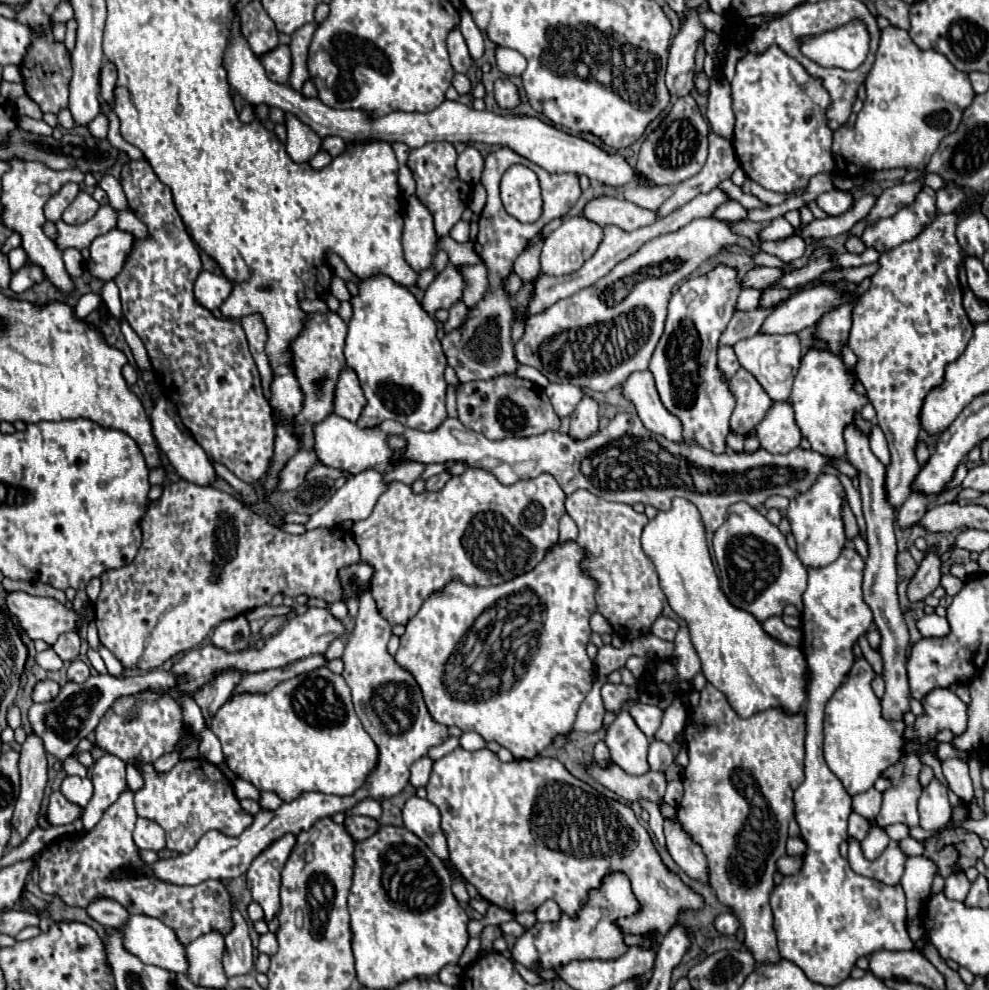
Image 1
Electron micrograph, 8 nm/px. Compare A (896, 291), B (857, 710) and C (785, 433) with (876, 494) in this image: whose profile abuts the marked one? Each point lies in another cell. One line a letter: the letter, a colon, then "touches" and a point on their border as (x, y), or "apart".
A: touches (886, 488)
B: touches (883, 716)
C: apart

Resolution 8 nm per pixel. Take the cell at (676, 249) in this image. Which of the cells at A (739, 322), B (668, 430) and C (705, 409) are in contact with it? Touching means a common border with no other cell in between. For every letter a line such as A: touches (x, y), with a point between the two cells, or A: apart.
A: apart
B: touches (633, 372)
C: touches (663, 326)

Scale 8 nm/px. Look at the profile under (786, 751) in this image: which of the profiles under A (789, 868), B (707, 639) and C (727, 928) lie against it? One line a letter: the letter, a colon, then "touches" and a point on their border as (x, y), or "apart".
A: touches (777, 860)
B: touches (751, 714)
C: touches (737, 917)

